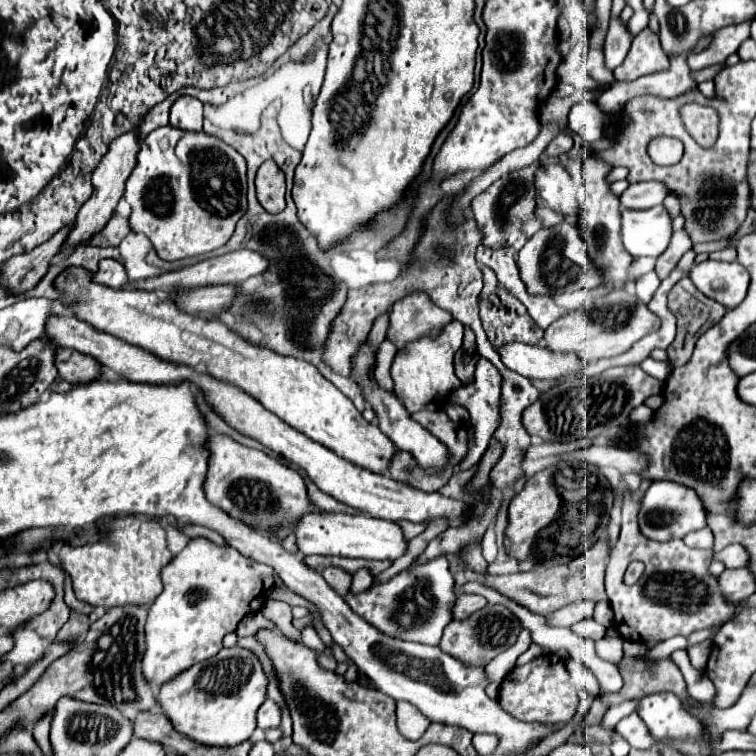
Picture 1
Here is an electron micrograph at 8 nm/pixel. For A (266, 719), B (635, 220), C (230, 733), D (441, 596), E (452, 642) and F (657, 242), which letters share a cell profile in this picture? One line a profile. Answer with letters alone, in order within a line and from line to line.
A
B F
C
D
E

